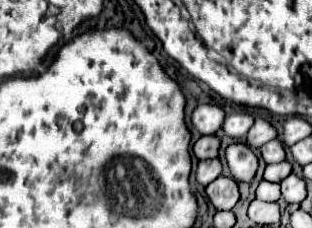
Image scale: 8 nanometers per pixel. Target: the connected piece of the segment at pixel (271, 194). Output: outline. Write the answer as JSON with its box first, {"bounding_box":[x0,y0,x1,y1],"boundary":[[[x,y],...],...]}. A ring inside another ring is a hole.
{"bounding_box":[256,181,280,201],"boundary":[[[260,181],[258,189],[256,189],[256,199],[278,201],[280,199],[280,185],[278,183],[270,183],[270,181]]]}

